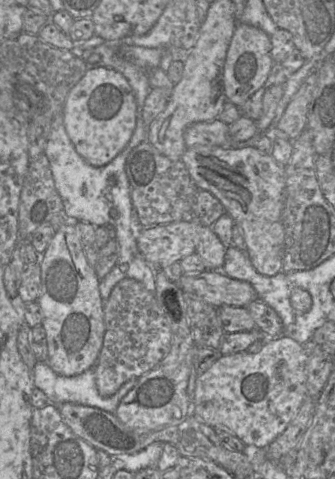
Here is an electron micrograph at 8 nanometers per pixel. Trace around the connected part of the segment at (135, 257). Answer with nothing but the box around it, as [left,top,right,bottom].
[44,107,155,304]

